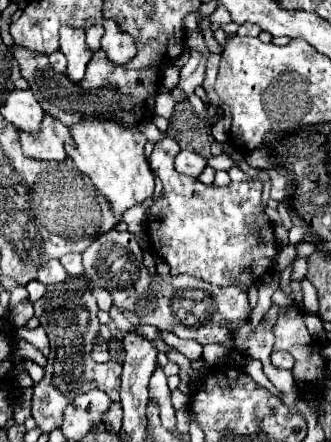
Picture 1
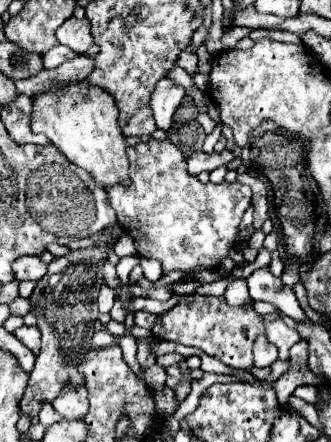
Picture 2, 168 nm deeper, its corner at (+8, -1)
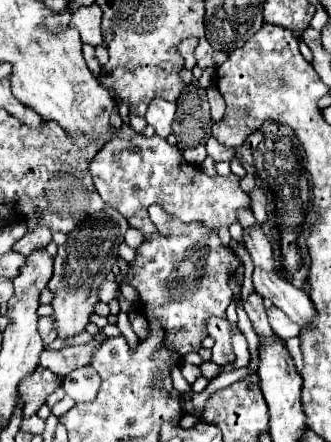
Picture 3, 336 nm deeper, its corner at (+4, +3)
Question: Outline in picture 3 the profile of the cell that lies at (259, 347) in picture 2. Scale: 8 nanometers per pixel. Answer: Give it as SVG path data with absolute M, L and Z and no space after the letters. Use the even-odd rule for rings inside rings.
M252 292L252 294L246 298L246 302L244 302L244 310L246 310L248 318L252 320L256 334L258 334L262 340L270 342L272 336L274 336L274 332L272 332L272 328L270 328L270 324L268 324L266 310L264 310L264 304L262 304L262 296L256 294L256 292Z

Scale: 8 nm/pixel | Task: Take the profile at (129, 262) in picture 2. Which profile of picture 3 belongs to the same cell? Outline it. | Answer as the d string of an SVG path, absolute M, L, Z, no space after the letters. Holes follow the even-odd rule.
M128 314L128 318L130 318L130 324L132 324L136 336L140 340L144 340L148 336L148 322L146 322L146 318L142 314Z

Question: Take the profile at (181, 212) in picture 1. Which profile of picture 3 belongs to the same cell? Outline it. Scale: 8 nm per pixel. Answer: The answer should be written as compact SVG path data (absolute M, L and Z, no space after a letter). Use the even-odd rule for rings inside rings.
M122 124L102 152L94 156L88 170L102 200L116 208L130 226L142 230L144 236L156 232L152 220L148 218L148 206L154 202L182 222L202 222L214 232L220 226L238 222L238 208L250 208L250 196L240 190L240 178L236 174L208 178L198 166L184 160L180 146L170 146L160 136L146 138L134 132L128 124Z

